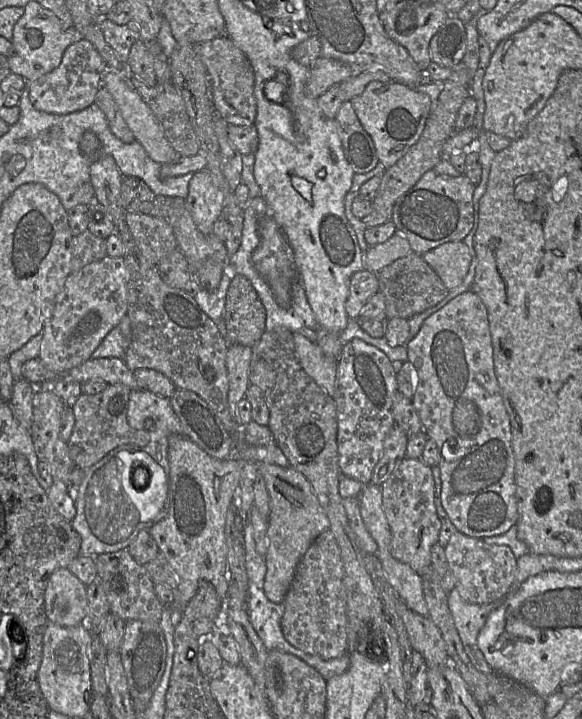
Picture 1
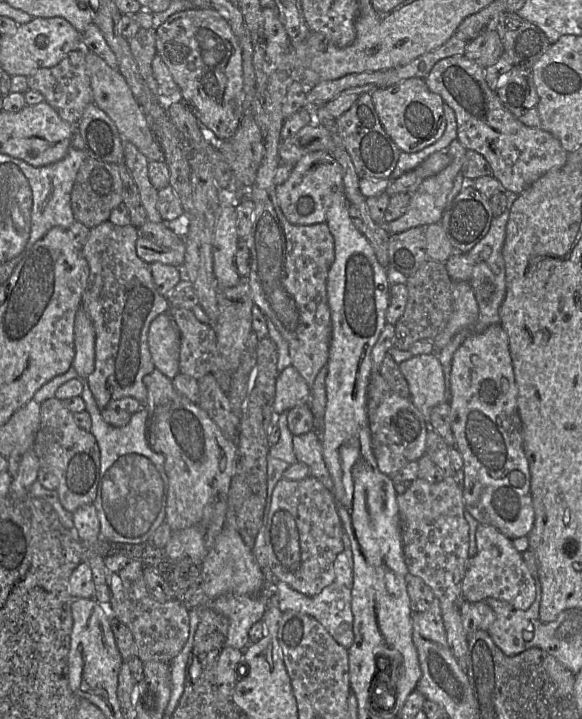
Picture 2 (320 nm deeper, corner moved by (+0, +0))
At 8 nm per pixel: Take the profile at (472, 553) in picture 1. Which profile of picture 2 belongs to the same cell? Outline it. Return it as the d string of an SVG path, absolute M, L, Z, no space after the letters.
M480 524L476 530L477 553L468 559L466 572L462 581L462 597L472 603L495 598L505 601L515 609L527 610L535 600L535 581L526 565L522 554L513 546L512 540L503 535L498 529L491 525Z

